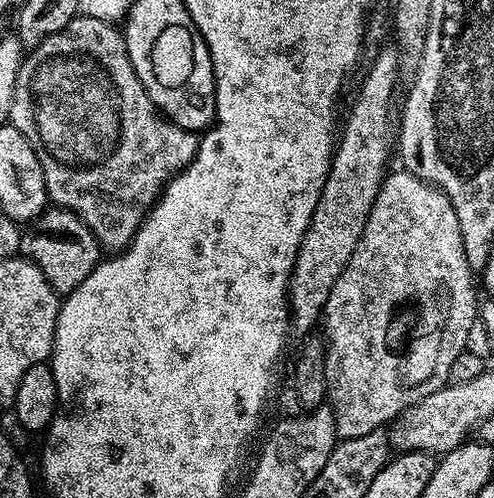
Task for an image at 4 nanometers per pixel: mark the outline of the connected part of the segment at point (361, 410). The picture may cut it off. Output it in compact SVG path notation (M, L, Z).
M402 169L392 170L383 176L377 197L371 206L369 221L365 221L365 229L361 233L361 241L357 241L357 249L353 249L353 257L345 265L341 277L337 277L337 285L333 285L333 293L329 293L329 301L323 307L321 316L322 334L326 340L325 377L327 378L327 395L331 412L335 414L335 433L340 440L353 437L365 437L365 433L386 428L407 407L411 407L421 397L427 397L437 389L447 386L449 369L453 369L453 361L467 349L469 325L477 321L477 301L475 303L475 283L469 261L465 257L461 225L457 225L457 213L445 197L440 187L421 181L413 173Z

